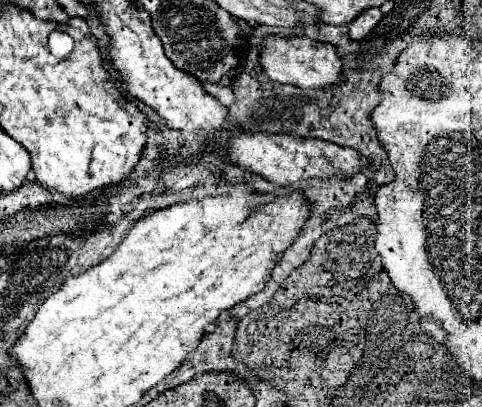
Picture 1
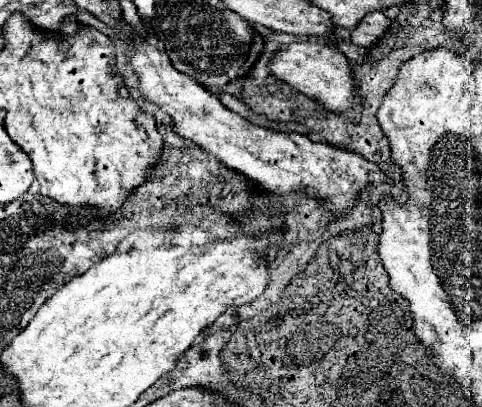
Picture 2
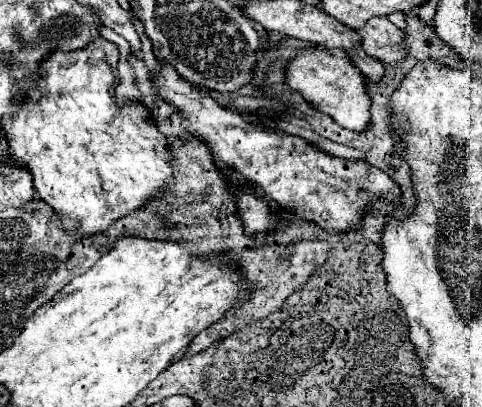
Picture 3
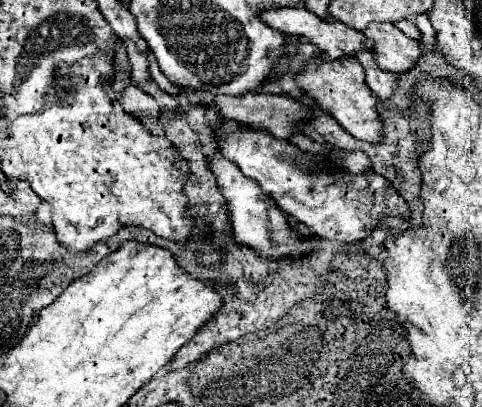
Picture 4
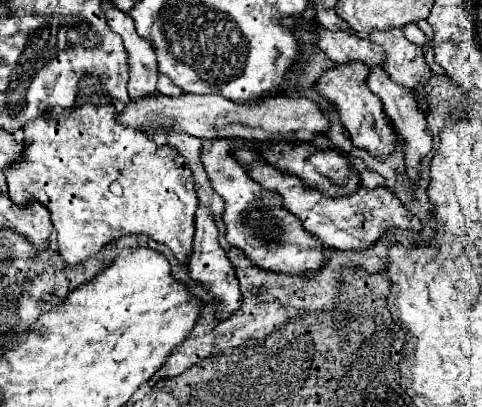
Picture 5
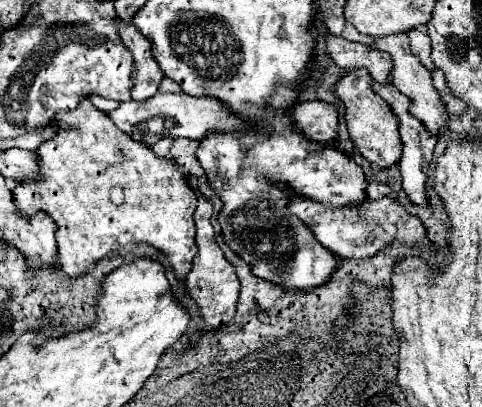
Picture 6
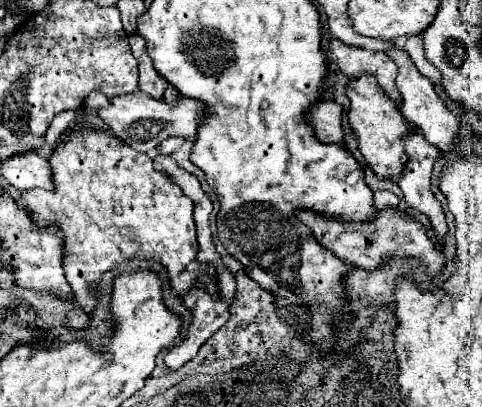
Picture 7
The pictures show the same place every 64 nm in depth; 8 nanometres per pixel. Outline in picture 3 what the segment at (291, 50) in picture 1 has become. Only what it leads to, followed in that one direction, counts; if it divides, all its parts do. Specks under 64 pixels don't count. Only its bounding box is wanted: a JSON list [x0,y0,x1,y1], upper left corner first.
[284,48,370,132]

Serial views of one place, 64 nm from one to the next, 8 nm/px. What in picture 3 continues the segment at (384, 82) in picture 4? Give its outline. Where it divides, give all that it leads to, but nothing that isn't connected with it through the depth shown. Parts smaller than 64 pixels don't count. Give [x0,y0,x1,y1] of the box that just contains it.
[348,48,384,82]

